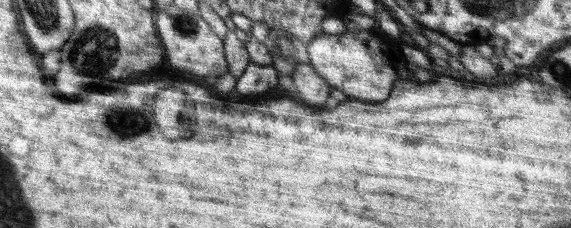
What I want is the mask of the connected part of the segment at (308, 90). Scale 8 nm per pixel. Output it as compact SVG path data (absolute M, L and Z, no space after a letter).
M310 64L295 66L291 78L296 84L296 95L310 104L324 104L330 96L331 86L314 70Z

